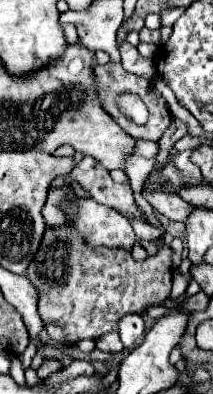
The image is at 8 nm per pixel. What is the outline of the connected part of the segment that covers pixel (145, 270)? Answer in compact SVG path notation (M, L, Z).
M65 225L63 229L49 229L43 237L39 257L29 265L27 277L39 289L39 315L45 323L59 325L67 335L67 347L81 339L99 339L115 329L119 317L127 313L145 311L163 305L171 293L173 263L171 249L159 247L157 255L147 261L133 261L123 249L91 249L85 241Z

